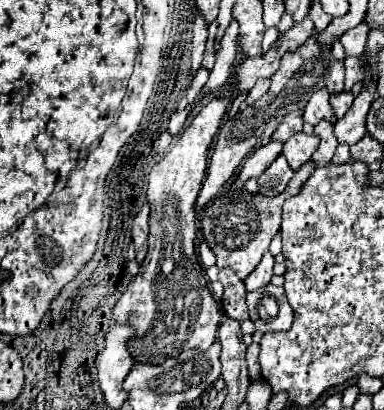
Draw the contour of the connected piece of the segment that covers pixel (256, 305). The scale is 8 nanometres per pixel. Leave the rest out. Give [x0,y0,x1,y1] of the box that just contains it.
[247,286,293,332]

